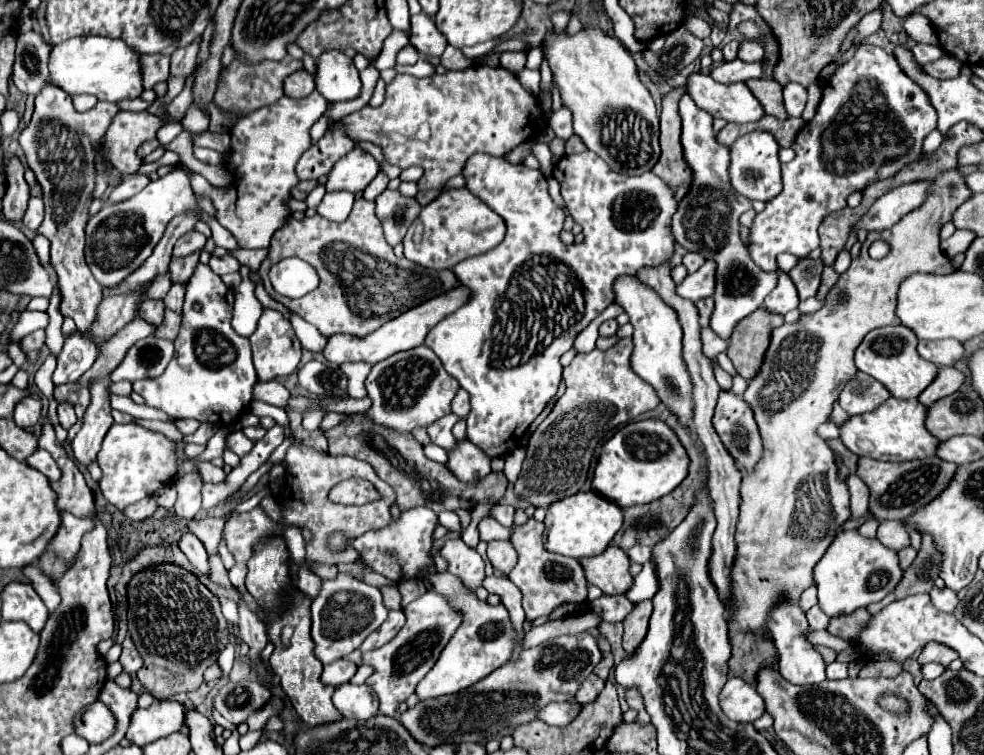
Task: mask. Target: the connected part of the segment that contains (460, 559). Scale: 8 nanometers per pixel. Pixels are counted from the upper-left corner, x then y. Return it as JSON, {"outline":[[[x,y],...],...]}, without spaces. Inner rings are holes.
{"outline":[[[462,538],[448,540],[442,546],[440,556],[444,560],[448,560],[448,572],[460,576],[470,590],[476,590],[482,584],[482,580],[486,578],[484,560],[480,558],[480,554],[474,548],[468,548],[462,542]]]}

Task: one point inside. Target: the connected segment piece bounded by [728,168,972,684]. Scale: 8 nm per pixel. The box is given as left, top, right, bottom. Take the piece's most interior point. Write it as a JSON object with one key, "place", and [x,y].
{"place":[793,504]}

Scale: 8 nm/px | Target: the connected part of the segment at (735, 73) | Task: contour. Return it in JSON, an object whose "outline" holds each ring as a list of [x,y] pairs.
{"outline":[[[732,60],[732,62],[722,62],[718,64],[710,76],[722,84],[730,82],[746,82],[750,78],[762,78],[762,64],[760,62],[742,62],[742,60]]]}

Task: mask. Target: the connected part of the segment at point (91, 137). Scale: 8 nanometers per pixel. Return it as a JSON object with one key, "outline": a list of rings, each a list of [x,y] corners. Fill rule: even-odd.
{"outline":[[[48,84],[36,96],[30,124],[20,132],[20,146],[26,154],[26,162],[42,186],[46,218],[38,232],[50,240],[50,266],[58,276],[60,314],[72,318],[78,330],[90,328],[102,300],[102,286],[94,280],[84,260],[84,228],[90,220],[88,208],[94,198],[96,148],[116,112],[118,106],[110,102],[98,102],[88,112],[76,112],[72,98]]]}

